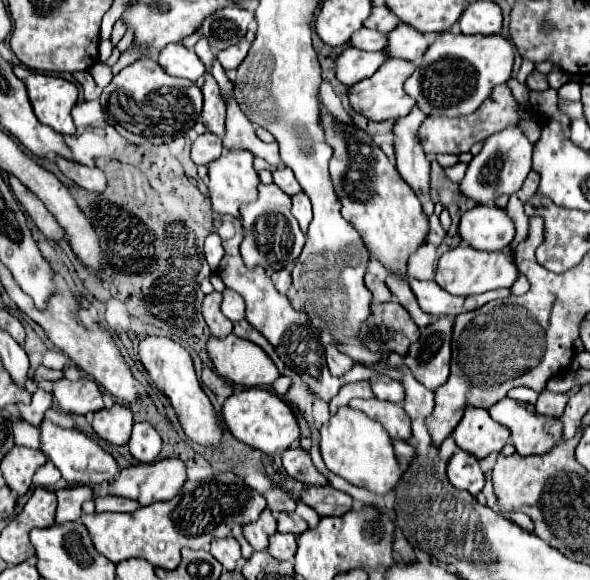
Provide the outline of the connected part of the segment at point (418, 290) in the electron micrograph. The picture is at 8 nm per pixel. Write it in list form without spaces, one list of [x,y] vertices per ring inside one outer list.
[[[408,277],[410,289],[418,299],[418,305],[422,307],[424,313],[430,315],[460,315],[474,311],[482,305],[496,299],[504,299],[510,295],[510,289],[496,289],[496,291],[486,291],[482,295],[470,295],[470,297],[454,297],[448,291],[444,291],[436,281],[418,281]]]

